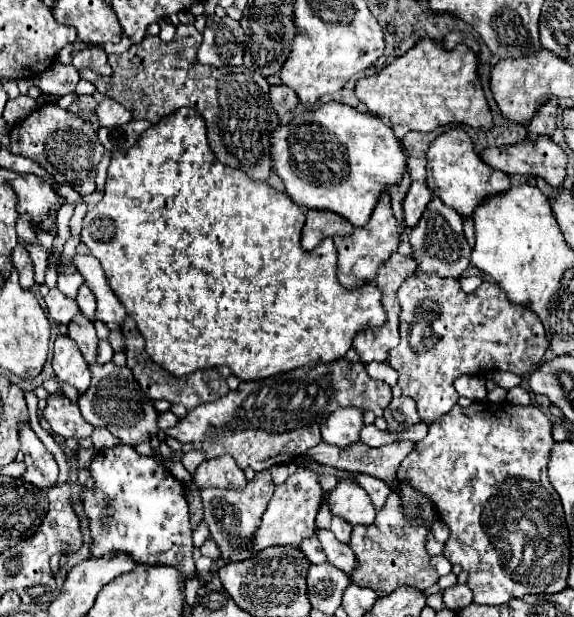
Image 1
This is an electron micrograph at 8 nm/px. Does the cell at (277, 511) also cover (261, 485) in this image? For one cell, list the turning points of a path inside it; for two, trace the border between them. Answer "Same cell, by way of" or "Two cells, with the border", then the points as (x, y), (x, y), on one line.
Two cells, with the border (255, 555), (245, 550), (245, 547), (259, 526), (260, 518), (263, 516), (265, 509), (267, 509), (271, 497), (273, 497), (275, 486)

